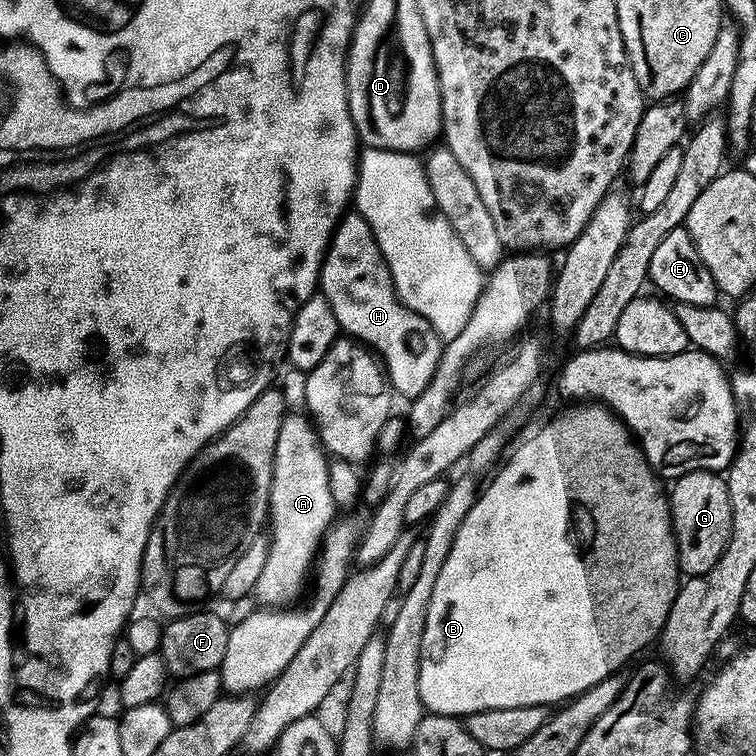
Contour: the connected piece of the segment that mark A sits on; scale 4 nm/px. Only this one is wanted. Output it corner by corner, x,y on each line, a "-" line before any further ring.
285,415
278,432
268,499
270,528
272,524
269,554
254,591
256,600
264,606
288,606
291,600
299,598
304,583
307,580
309,583
324,535
338,516
336,503
330,494
329,453
320,443
315,423
304,416

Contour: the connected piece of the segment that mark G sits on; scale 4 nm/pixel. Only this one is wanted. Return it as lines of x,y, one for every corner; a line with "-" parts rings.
687,472
684,476
675,477
673,488
670,488
668,496
668,511
672,513
672,533
676,536
676,557
680,563
681,573
685,577
701,576
706,574
706,570
710,570
718,562
718,558
722,558
722,554
728,545
728,539
732,533
732,507
730,506
730,494
728,493
728,482
723,475
714,472

